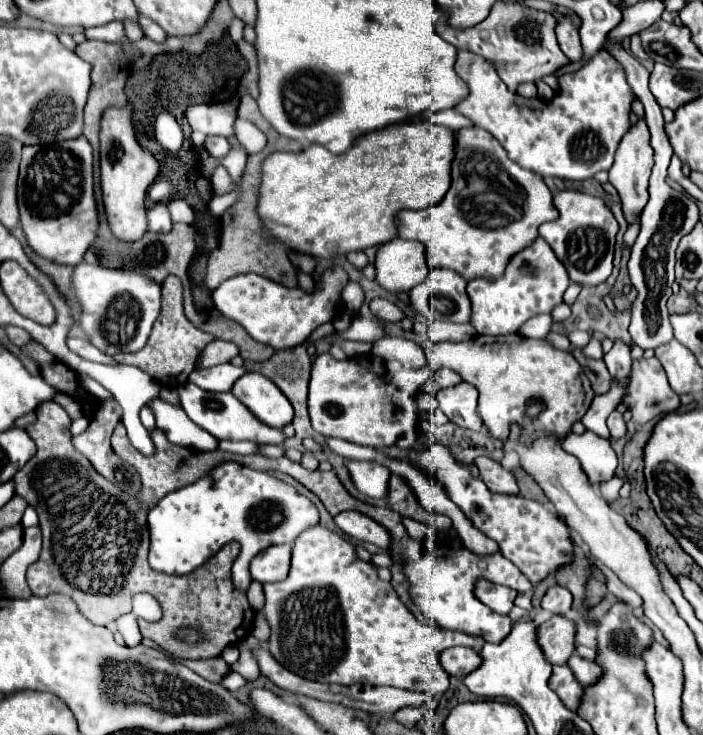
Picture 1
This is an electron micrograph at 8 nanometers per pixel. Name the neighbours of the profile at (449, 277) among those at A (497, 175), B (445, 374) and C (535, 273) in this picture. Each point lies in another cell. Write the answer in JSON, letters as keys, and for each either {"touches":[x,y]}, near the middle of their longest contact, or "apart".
{"A":{"touches":[452,270]},"B":"apart","C":{"touches":[469,301]}}

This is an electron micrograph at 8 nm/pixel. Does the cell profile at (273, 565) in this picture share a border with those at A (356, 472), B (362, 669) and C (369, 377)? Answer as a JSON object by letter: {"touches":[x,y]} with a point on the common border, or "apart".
{"A":"apart","B":{"touches":[288,571]},"C":"apart"}

